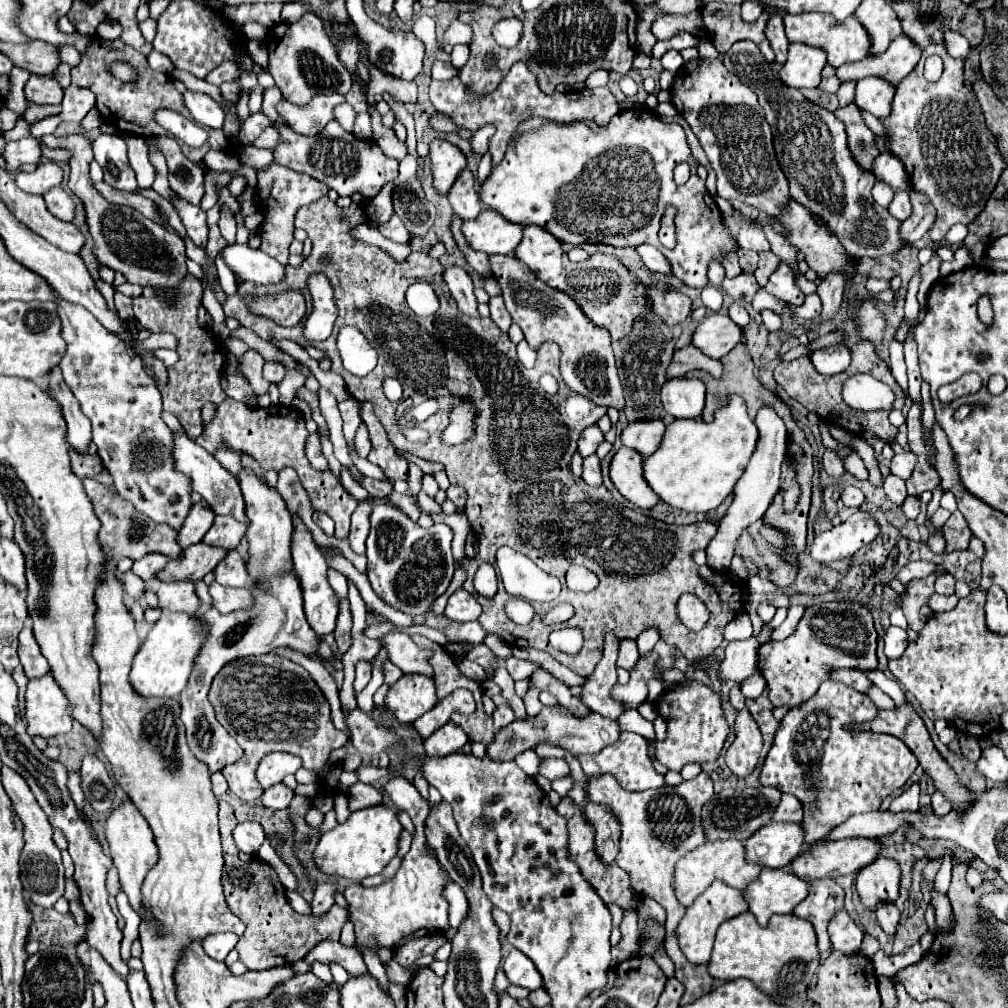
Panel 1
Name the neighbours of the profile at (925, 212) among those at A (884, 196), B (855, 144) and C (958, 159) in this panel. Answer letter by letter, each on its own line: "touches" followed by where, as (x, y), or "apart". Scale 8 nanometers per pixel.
A: apart
B: apart
C: touches (930, 202)

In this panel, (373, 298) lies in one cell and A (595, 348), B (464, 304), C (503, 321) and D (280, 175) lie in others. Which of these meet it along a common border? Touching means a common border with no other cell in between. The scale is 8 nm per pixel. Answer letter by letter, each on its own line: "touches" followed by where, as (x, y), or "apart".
A: touches (563, 378)
B: touches (453, 298)
C: touches (497, 326)
D: touches (306, 205)

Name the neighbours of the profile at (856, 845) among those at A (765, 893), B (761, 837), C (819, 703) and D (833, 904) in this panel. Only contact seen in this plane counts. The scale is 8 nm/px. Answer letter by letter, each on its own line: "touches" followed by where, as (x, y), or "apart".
A: touches (796, 875)
B: touches (794, 858)
C: touches (816, 843)
D: touches (821, 878)

